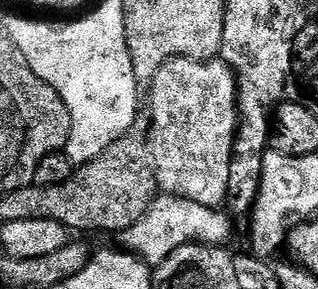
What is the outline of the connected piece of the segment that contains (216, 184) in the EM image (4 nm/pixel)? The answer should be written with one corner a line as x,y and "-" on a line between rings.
173,57
159,66
160,70
152,77
152,90
148,93
148,109
152,112
152,130
148,133
148,153
152,156
150,169
161,194
169,197
181,197
194,203
202,203
202,207
211,209
223,206
228,197
227,183
230,181
232,154
238,132
237,82
238,77
231,65
223,59
210,61
191,61
185,57

